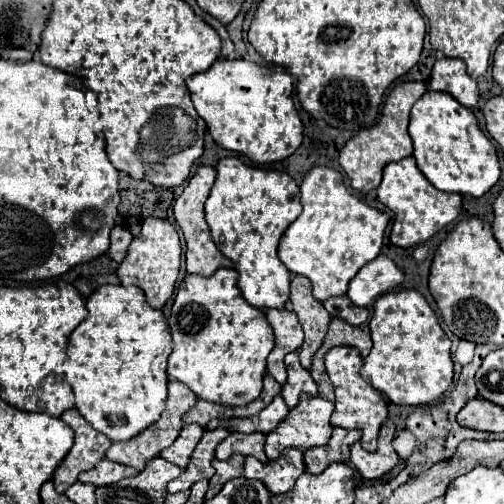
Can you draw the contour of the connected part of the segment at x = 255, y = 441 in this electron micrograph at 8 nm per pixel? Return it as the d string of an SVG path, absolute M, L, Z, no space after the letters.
M231 432L215 450L217 460L229 460L233 454L243 454L243 456L255 456L263 464L267 464L267 456L263 450L265 444L265 434L239 434Z

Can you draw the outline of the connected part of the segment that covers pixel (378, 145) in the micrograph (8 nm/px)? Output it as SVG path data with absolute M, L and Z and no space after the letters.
M423 82L397 84L387 96L381 118L377 120L377 124L361 130L357 136L353 136L343 146L341 156L339 156L339 164L347 172L353 190L363 192L363 194L375 190L381 182L381 172L389 162L397 162L397 160L403 160L413 154L413 144L411 144L408 134L409 110L425 92L427 92L427 84L423 84Z

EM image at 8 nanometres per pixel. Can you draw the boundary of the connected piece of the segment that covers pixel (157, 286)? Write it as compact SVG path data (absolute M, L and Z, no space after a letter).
M149 216L143 220L141 234L133 238L127 258L119 264L117 276L123 286L131 286L131 284L139 286L153 308L163 308L163 304L173 296L177 274L179 274L179 260L181 260L181 242L175 226L169 224L167 220Z

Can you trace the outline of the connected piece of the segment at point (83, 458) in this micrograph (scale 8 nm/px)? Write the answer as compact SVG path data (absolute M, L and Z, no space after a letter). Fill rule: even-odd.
M67 410L61 420L73 428L75 444L53 474L53 484L59 494L63 494L71 484L75 484L81 472L91 470L99 460L103 460L107 448L111 446L111 440L105 438L105 434L93 430L93 426L79 414L79 410Z

